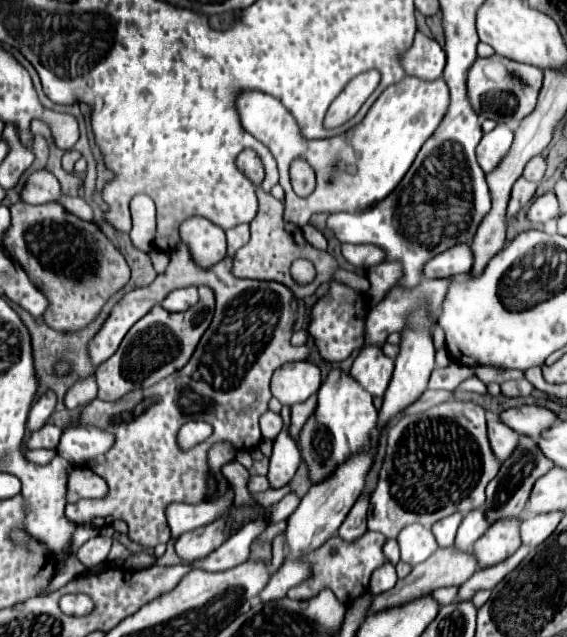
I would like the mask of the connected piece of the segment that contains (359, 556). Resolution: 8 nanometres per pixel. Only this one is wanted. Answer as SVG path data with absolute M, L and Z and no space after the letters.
M371 531L365 537L361 537L361 541L355 541L353 545L341 541L339 537L331 537L317 553L313 553L313 577L311 577L311 581L289 589L287 597L297 599L297 601L307 601L311 597L317 597L319 591L329 587L341 603L345 603L345 605L353 603L355 599L359 599L367 593L371 573L387 561L383 555L383 543L385 543L385 537L381 537L379 533L371 533Z

